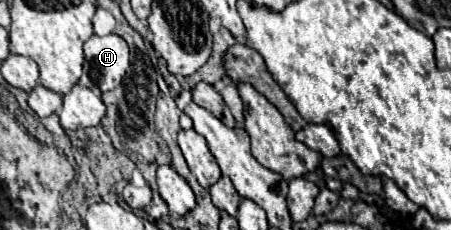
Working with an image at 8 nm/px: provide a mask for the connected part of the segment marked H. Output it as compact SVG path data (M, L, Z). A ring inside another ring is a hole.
M92 35L84 43L84 73L80 85L94 91L110 91L118 87L130 67L128 45L118 35Z

